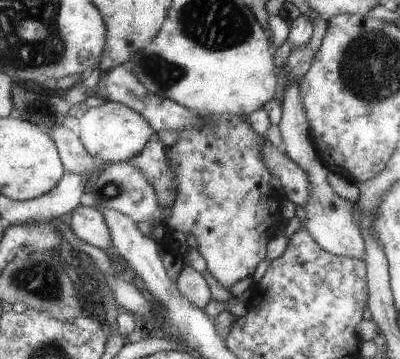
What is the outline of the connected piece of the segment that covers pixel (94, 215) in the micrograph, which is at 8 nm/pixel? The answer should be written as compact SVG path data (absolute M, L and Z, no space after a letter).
M76 207L72 212L70 228L78 238L89 245L108 251L113 245L106 217L99 209Z

